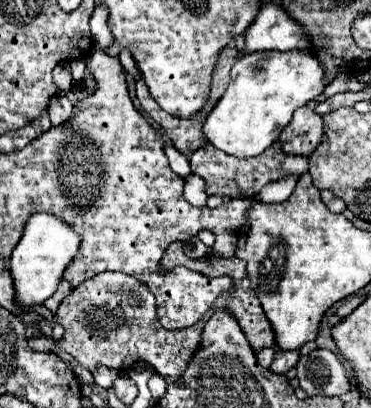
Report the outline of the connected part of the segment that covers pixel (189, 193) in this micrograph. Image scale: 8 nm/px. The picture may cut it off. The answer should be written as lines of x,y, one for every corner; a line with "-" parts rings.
187,175
185,177
185,199
191,205
205,205
207,193
205,193
205,179
201,179
199,175

